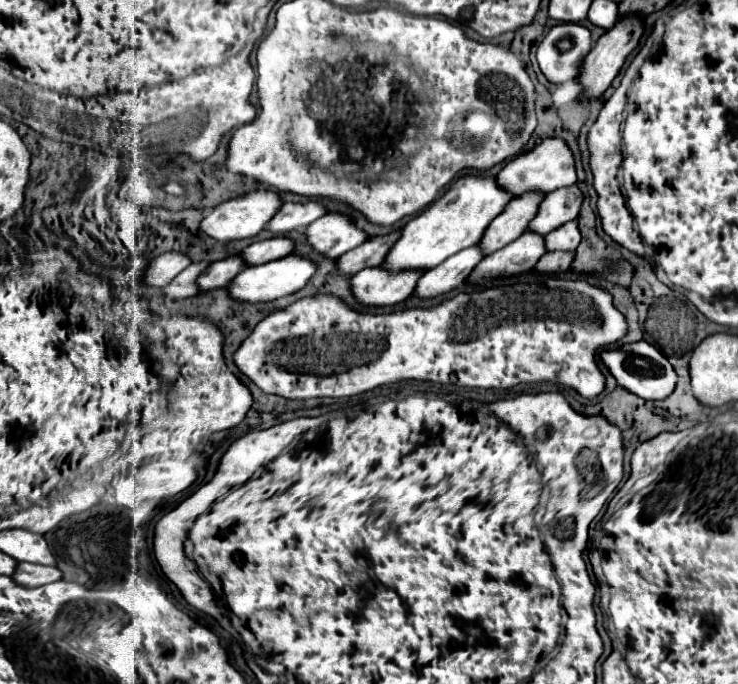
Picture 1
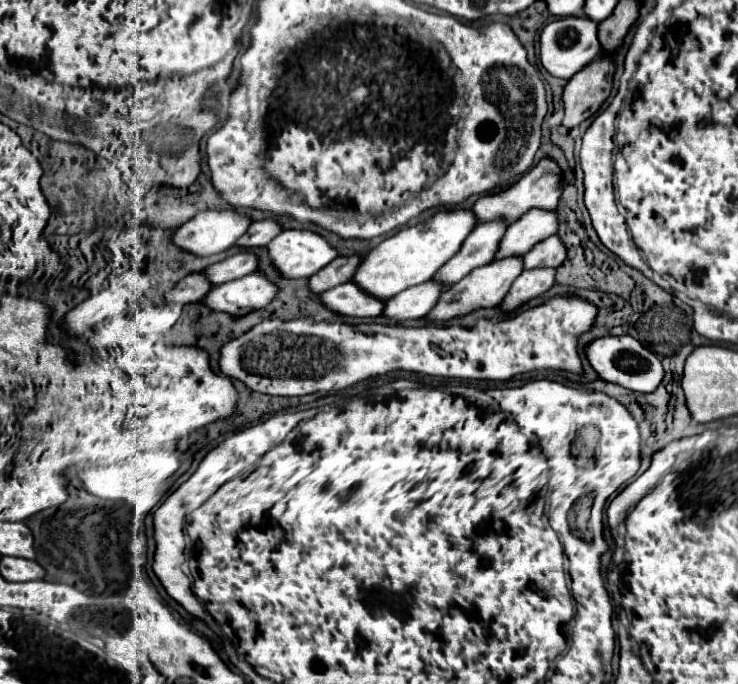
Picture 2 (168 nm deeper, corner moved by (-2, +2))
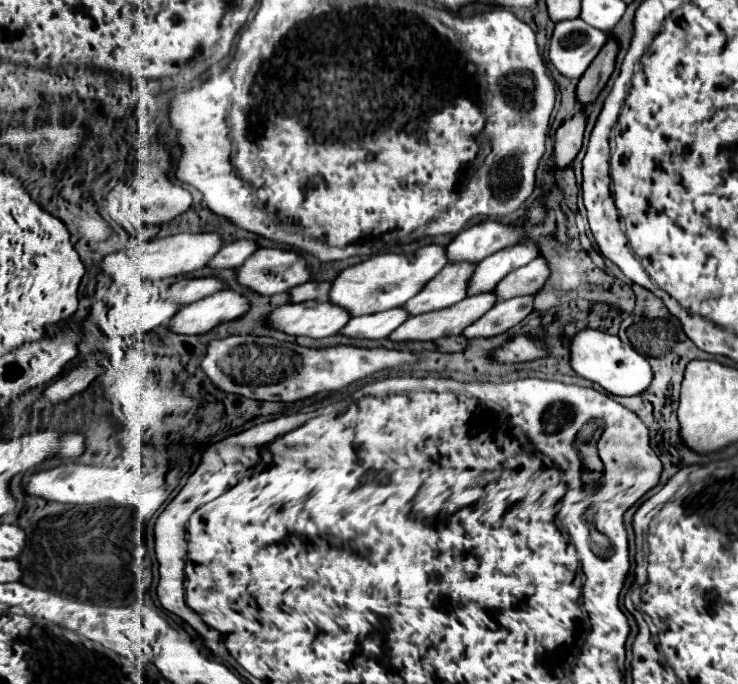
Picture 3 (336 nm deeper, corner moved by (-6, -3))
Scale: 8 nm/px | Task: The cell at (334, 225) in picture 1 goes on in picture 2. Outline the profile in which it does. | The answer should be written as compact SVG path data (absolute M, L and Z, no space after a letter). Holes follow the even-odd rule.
M309 229L283 231L267 247L277 271L293 279L315 275L339 255L323 235Z

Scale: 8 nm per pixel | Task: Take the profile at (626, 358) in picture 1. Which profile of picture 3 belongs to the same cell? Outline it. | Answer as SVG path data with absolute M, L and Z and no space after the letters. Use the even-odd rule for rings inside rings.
M585 328L577 332L571 340L569 356L571 356L571 368L579 376L599 384L609 394L635 396L635 394L641 394L653 380L651 366L639 352L635 352L631 346L623 346L619 336L611 336L601 330Z

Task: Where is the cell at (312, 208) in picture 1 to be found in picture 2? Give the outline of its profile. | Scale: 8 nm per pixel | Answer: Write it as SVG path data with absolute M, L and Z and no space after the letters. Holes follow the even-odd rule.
M273 219L255 221L247 229L247 233L239 239L237 245L239 247L263 247L263 245L271 243L271 239L275 239L281 231L283 231L283 227L277 221L273 221Z

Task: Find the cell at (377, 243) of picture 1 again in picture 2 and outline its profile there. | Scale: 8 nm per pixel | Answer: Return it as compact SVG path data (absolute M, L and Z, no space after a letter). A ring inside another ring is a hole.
M349 255L349 257L337 257L335 261L331 261L327 267L323 267L321 271L317 271L313 277L309 277L309 287L315 293L323 293L327 289L333 289L341 283L351 281L355 275L355 271L359 269L363 261L363 255Z

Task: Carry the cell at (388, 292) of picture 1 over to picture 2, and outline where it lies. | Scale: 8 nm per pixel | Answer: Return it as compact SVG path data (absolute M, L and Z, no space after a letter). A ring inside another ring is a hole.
M351 281L321 293L321 299L323 303L327 303L327 307L331 307L331 311L349 317L377 317L383 313L385 307L381 299L367 295L357 283Z

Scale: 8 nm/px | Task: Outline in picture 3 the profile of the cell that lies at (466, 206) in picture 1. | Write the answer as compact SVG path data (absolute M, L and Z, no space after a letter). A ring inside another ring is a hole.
M431 244L419 248L415 258L405 258L401 254L375 254L355 266L341 270L331 284L327 300L347 310L351 316L363 316L399 308L417 292L421 292L421 288L447 264L447 256L443 256L443 252L445 248Z

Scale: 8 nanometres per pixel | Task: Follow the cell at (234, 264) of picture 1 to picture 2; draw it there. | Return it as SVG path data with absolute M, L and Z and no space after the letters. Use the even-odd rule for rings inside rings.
M191 273L185 279L181 279L169 293L167 299L175 303L197 303L203 299L203 295L209 293L211 281L205 273Z

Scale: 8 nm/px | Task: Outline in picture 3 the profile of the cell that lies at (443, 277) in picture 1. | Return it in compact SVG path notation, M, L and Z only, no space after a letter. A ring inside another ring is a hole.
M391 308L391 312L377 312L375 316L351 318L349 324L339 330L339 334L361 340L379 340L387 338L407 318L409 316L403 312L403 308Z

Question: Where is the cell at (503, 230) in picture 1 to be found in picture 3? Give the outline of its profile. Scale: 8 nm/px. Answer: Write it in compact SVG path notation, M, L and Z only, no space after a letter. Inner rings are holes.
M447 264L433 280L429 280L419 292L419 296L413 296L403 304L403 310L407 310L409 316L417 316L423 312L433 312L433 310L443 310L459 300L465 298L467 294L467 276L473 272L473 268L451 268Z

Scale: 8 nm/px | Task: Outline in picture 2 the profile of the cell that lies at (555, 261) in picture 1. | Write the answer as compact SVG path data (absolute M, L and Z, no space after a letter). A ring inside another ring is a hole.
M537 267L537 269L523 271L515 279L515 283L509 289L509 293L505 295L505 299L501 301L501 307L505 311L513 311L519 305L527 303L529 299L535 299L541 293L549 291L555 283L555 273L557 273L557 269L553 269L553 267Z

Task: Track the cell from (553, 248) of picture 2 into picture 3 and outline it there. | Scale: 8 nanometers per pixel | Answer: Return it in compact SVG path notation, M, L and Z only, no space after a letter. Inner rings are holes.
M537 256L533 262L529 262L527 266L521 266L513 272L509 272L509 276L505 276L497 288L495 288L495 296L497 302L503 300L511 300L517 296L527 296L527 294L535 294L543 288L545 280L547 280L549 272L547 272L547 264L541 256Z

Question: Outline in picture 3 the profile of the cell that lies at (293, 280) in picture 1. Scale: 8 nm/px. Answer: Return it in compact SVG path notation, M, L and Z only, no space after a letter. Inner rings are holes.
M221 290L213 296L201 298L193 304L183 306L169 322L169 330L175 334L205 334L211 328L235 320L247 312L249 302L241 292Z

